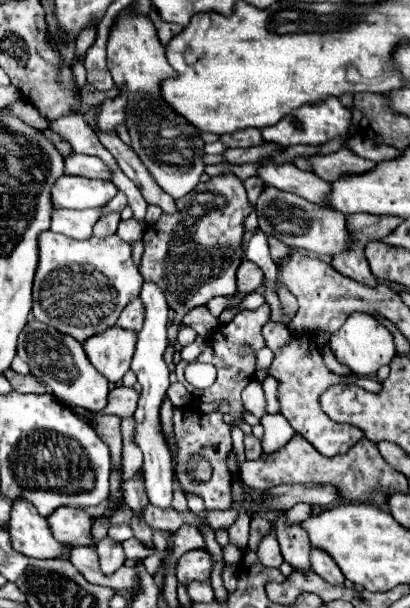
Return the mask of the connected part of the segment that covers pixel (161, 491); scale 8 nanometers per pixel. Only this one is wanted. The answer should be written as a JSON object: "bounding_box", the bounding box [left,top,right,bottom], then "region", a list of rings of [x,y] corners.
{"bounding_box":[132,282,172,508],"region":[[[144,282],[140,300],[144,302],[146,316],[144,316],[144,326],[138,334],[138,344],[136,352],[132,358],[132,372],[138,376],[138,382],[142,384],[142,394],[138,402],[138,410],[134,414],[136,426],[134,426],[134,444],[142,450],[144,454],[144,478],[146,478],[146,494],[152,504],[160,508],[168,508],[172,504],[172,456],[170,448],[164,440],[162,428],[160,428],[160,406],[166,398],[166,390],[170,386],[168,380],[168,366],[164,362],[164,350],[166,350],[166,324],[168,324],[168,304],[164,298],[164,292],[152,284]]]}

